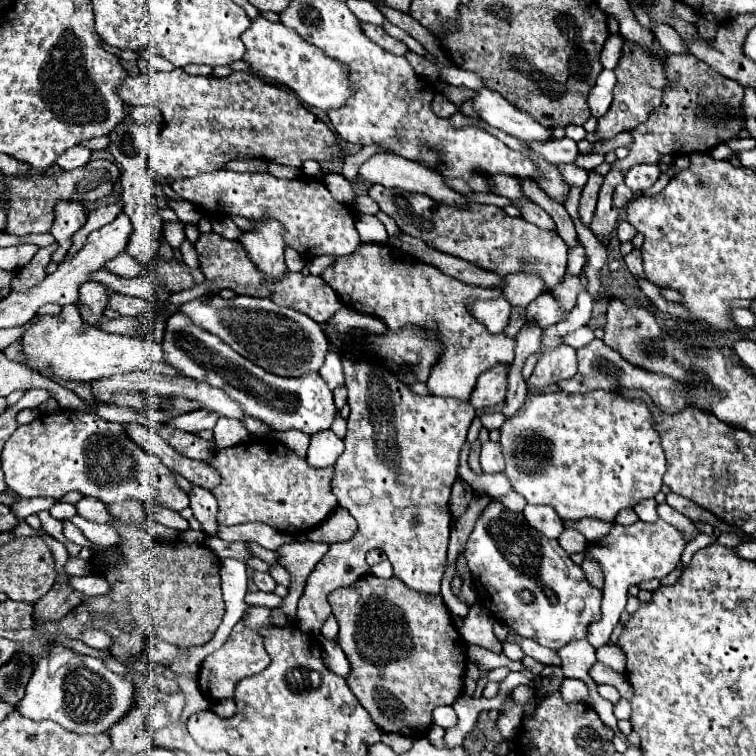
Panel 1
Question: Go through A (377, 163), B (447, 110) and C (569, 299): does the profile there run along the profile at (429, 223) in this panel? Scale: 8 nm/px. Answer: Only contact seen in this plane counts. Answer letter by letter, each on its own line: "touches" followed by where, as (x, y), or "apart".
A: touches (421, 193)
B: apart
C: touches (560, 283)

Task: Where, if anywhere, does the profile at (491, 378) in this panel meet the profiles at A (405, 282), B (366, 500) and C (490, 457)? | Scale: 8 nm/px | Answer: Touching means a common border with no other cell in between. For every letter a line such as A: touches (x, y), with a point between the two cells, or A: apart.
A: touches (481, 374)
B: touches (472, 407)
C: apart

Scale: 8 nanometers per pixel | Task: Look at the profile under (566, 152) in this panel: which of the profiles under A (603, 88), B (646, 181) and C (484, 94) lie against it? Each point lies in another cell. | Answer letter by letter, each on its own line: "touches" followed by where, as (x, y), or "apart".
A: apart
B: apart
C: touches (538, 140)

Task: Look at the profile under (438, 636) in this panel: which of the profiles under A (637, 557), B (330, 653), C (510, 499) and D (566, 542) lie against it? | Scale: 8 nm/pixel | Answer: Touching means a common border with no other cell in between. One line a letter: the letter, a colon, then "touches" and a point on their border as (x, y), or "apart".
A: apart
B: touches (345, 657)
C: apart
D: apart

